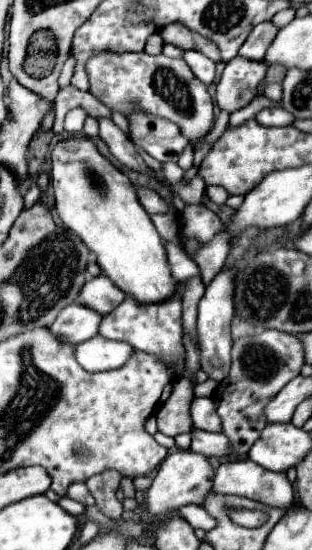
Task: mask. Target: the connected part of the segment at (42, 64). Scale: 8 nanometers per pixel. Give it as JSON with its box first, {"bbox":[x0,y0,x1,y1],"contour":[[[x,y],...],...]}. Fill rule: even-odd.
{"bbox":[25,29,57,77],"contour":[[[41,29],[31,37],[29,57],[25,59],[25,71],[31,77],[47,77],[57,59],[57,43],[55,35],[49,29]]]}

